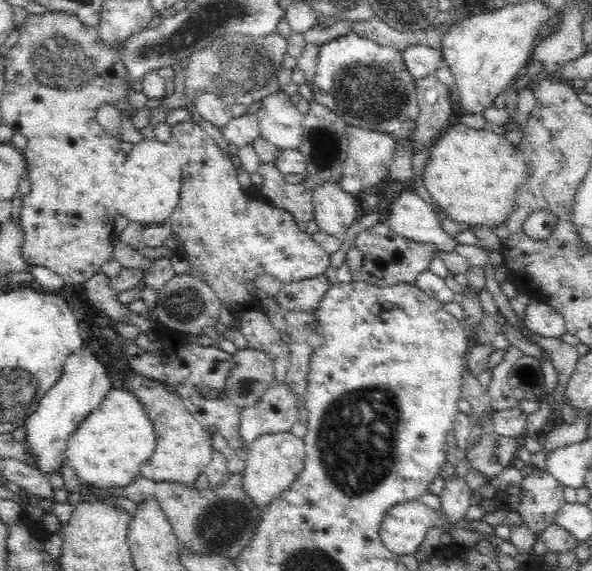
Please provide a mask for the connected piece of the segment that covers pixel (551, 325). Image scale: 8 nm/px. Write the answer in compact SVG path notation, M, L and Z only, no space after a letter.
M530 297L526 305L524 325L540 338L557 338L566 334L563 317L555 309L539 304L539 299Z

